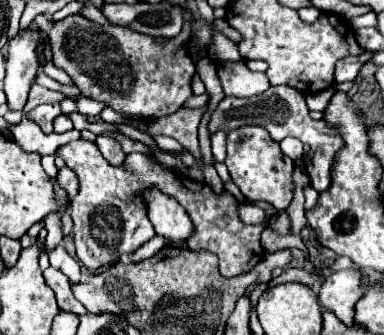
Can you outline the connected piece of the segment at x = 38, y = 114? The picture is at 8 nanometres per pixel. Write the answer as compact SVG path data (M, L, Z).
M53 103L53 105L39 105L39 107L35 107L31 113L27 113L27 117L35 119L39 123L39 127L43 129L43 133L53 133L53 121L61 113L63 113L61 105Z

